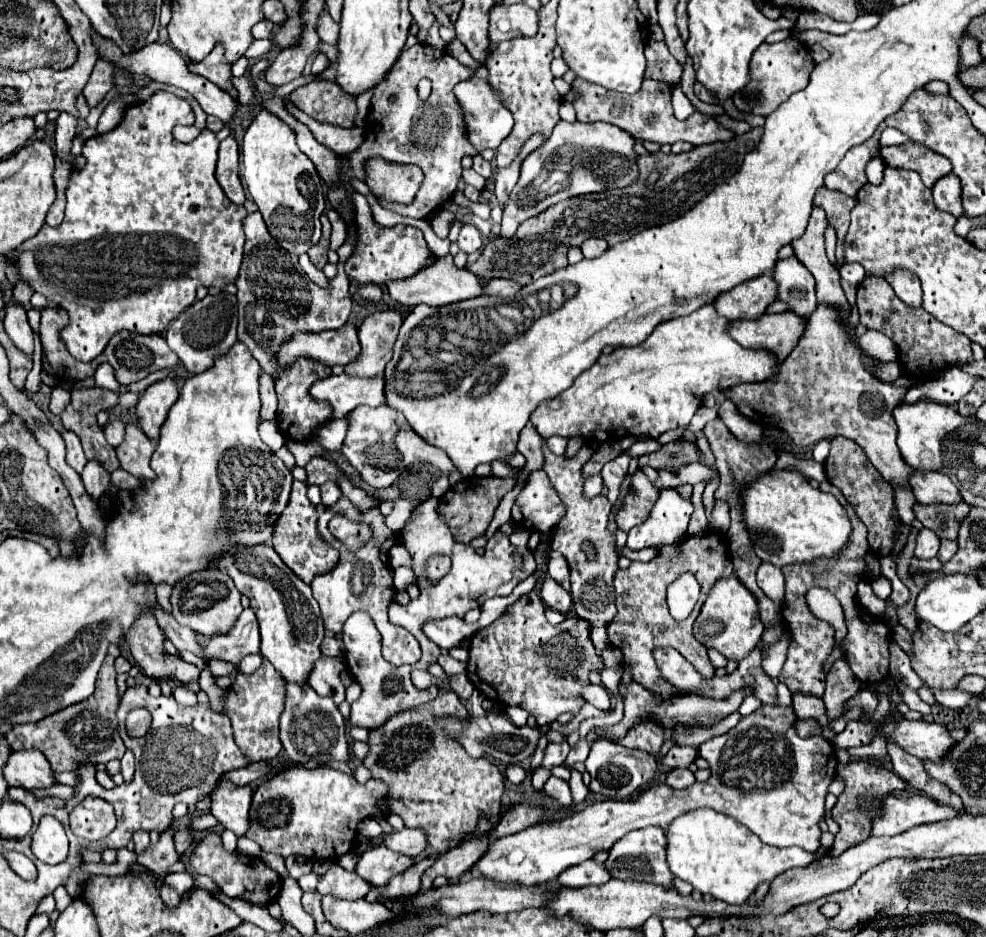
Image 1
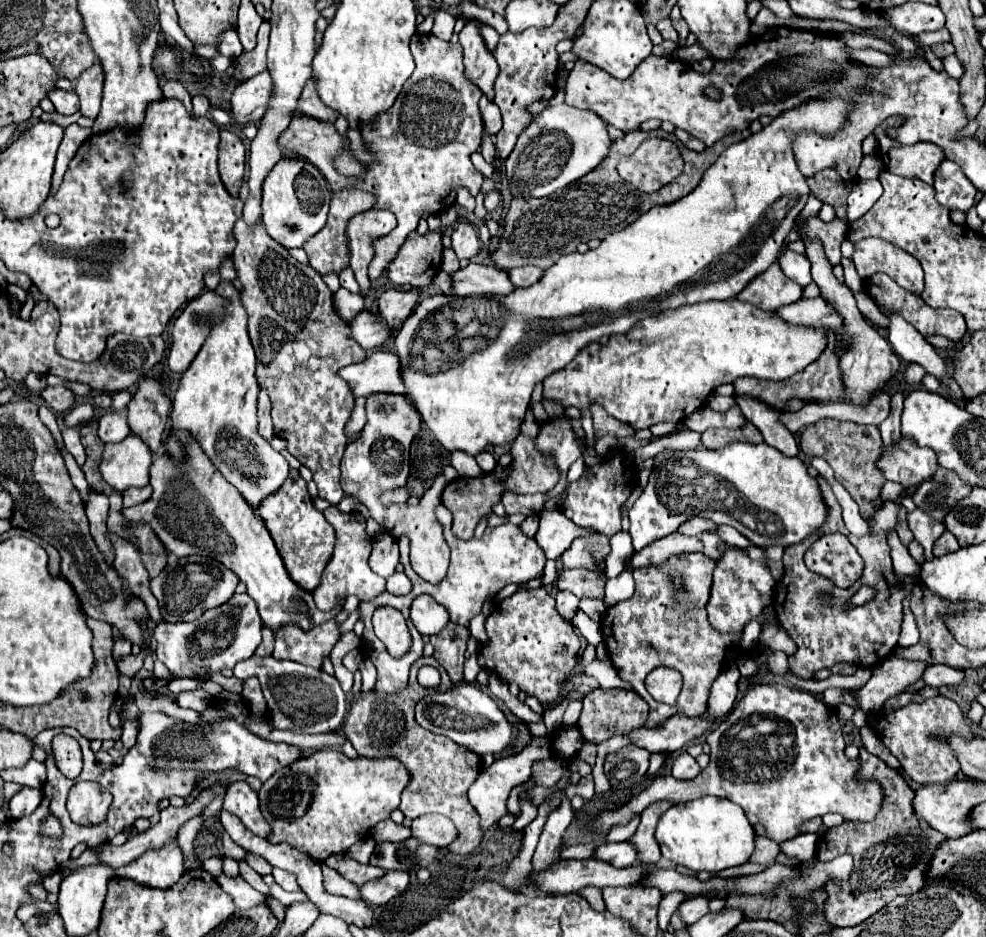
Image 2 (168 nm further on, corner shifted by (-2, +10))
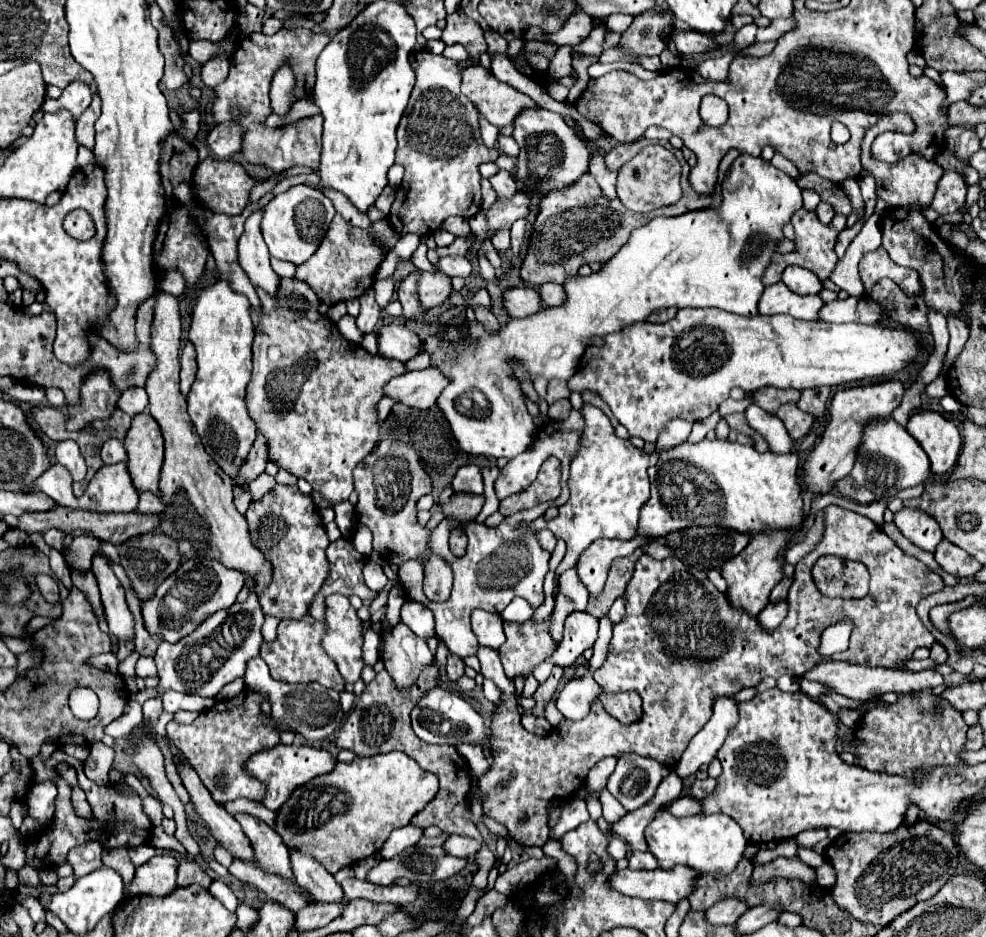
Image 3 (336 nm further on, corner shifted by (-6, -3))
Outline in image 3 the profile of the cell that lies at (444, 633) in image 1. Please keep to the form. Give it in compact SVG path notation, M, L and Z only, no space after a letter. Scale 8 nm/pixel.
M406 600L400 610L400 620L420 638L434 636L434 614L420 602Z

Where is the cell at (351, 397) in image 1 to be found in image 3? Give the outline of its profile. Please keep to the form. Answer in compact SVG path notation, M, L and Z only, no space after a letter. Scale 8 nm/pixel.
M426 368L418 372L408 372L402 376L392 378L384 386L384 394L396 398L398 402L426 410L436 404L436 398L442 394L442 390L448 386L448 378L438 368Z

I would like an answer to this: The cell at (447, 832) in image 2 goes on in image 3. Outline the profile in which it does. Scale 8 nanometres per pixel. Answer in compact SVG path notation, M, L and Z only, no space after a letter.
M452 834L446 844L444 844L446 852L452 854L452 856L458 856L458 858L472 858L478 850L480 850L480 842L472 840L472 838L464 838L464 836L458 836L458 834Z

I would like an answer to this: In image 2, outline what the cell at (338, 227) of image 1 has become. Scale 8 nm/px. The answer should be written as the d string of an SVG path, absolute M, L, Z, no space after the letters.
M370 209L360 215L354 215L346 225L350 267L356 275L362 295L368 295L372 289L372 283L366 273L368 263L374 255L370 243L376 237L390 233L394 227L396 227L396 217L390 211L380 211L380 209Z

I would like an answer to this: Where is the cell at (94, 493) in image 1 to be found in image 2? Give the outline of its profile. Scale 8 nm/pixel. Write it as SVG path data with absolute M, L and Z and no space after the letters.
M96 489L88 491L88 503L86 503L86 515L90 519L90 531L92 537L96 541L96 545L100 547L100 551L104 553L106 561L112 565L114 561L114 553L112 553L112 545L108 541L108 529L106 529L106 519L108 519L108 497Z

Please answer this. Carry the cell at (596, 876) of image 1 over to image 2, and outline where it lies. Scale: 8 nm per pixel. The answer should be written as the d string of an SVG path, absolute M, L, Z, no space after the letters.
M604 843L598 845L594 855L598 861L608 861L616 867L628 867L636 863L636 851L628 843Z

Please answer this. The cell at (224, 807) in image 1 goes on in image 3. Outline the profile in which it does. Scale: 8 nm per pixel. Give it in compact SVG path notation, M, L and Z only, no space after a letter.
M236 814L236 820L242 826L242 832L252 844L254 862L266 874L276 874L282 878L292 878L292 866L288 848L282 838L264 822L250 814Z

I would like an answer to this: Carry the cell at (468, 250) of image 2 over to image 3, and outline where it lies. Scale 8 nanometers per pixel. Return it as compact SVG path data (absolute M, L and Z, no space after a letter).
M442 256L436 264L436 270L446 274L446 276L462 276L468 278L472 272L472 264L468 262L466 256Z

